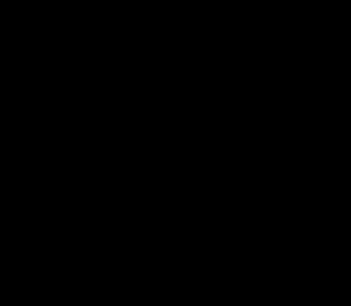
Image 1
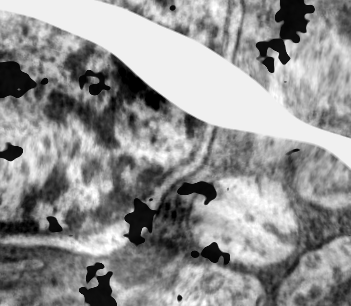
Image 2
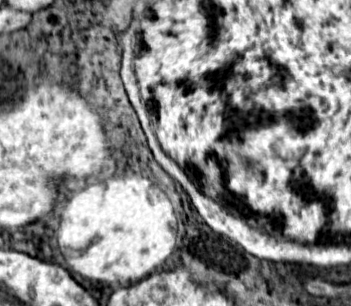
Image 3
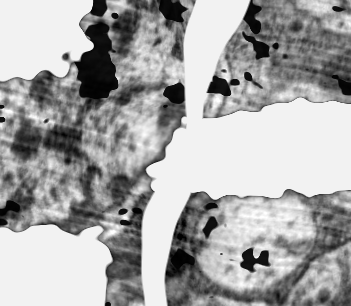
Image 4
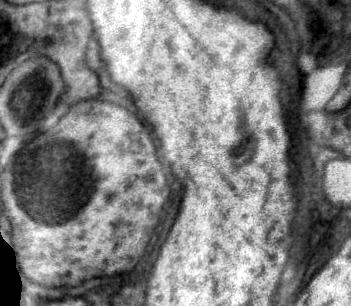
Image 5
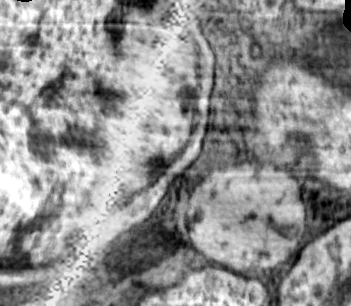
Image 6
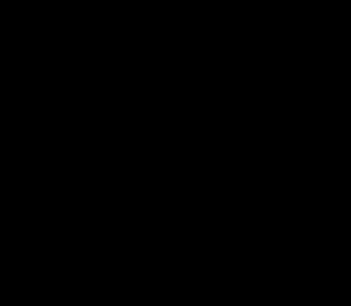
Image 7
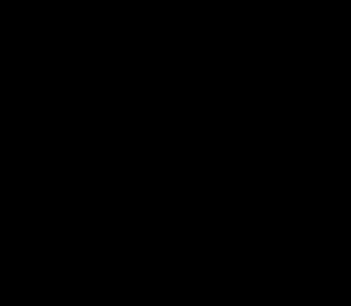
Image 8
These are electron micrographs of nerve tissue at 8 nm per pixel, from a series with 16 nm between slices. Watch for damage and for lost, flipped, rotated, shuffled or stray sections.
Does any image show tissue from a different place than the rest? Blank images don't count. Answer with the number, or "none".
5

